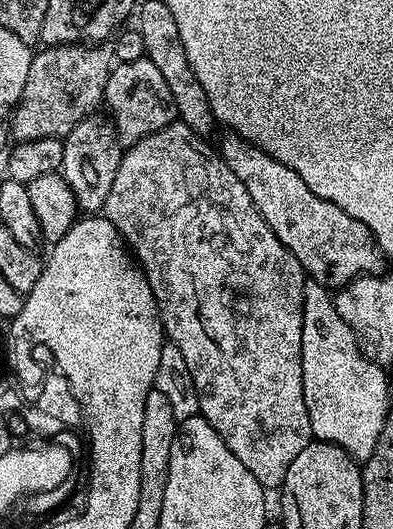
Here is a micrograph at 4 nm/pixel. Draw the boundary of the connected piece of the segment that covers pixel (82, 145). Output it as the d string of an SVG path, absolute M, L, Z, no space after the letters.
M92 115L87 117L73 131L69 131L63 142L63 177L75 196L80 210L87 215L100 212L109 199L109 191L113 187L113 179L117 176L117 167L121 163L125 149L119 140L115 126L106 116Z

